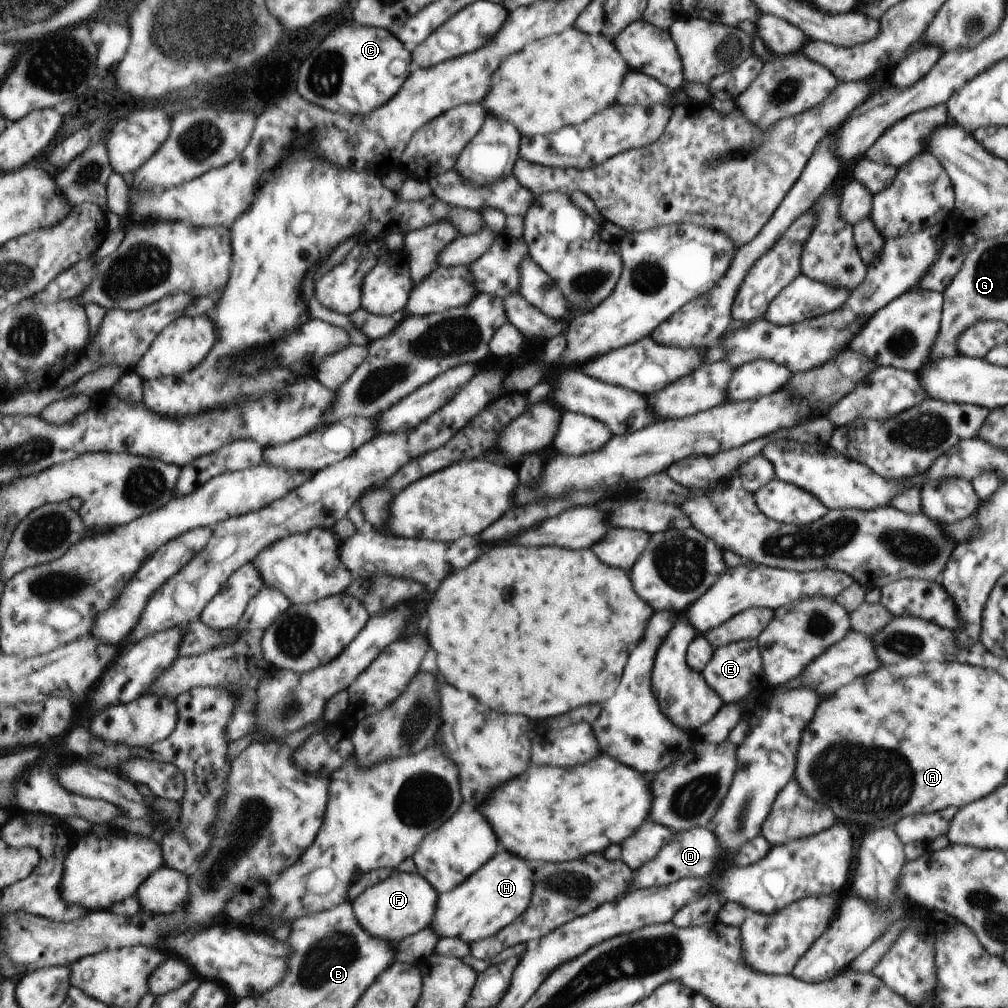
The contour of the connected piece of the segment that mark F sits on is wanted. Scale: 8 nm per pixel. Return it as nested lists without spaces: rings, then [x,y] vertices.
[[[399,873],[397,876],[391,874],[387,878],[362,890],[359,896],[352,900],[352,905],[354,906],[354,913],[364,931],[375,938],[397,943],[401,942],[402,938],[409,937],[429,926],[431,920],[433,920],[437,898],[438,892],[419,873]]]

